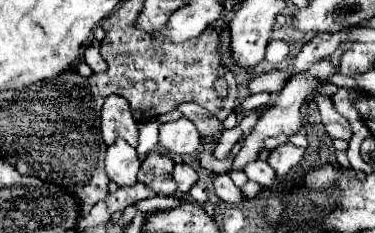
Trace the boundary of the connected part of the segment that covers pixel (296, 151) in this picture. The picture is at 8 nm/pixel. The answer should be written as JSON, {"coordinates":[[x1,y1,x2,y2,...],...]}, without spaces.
{"coordinates":[[286,142,286,144,270,150,268,164,274,168,276,176,282,178,282,176,286,176,302,160,302,154,304,154,302,148,294,146,292,142]]}

